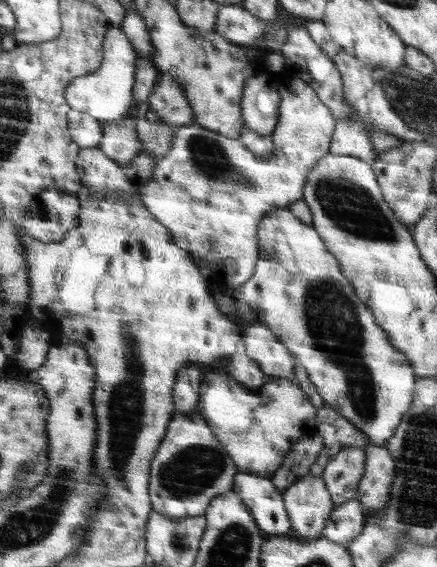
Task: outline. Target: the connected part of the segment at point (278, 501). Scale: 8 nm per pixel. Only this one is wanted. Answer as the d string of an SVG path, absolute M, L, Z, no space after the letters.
M238 472L233 491L249 507L262 532L268 535L286 535L292 532L284 495L274 486L272 479Z

